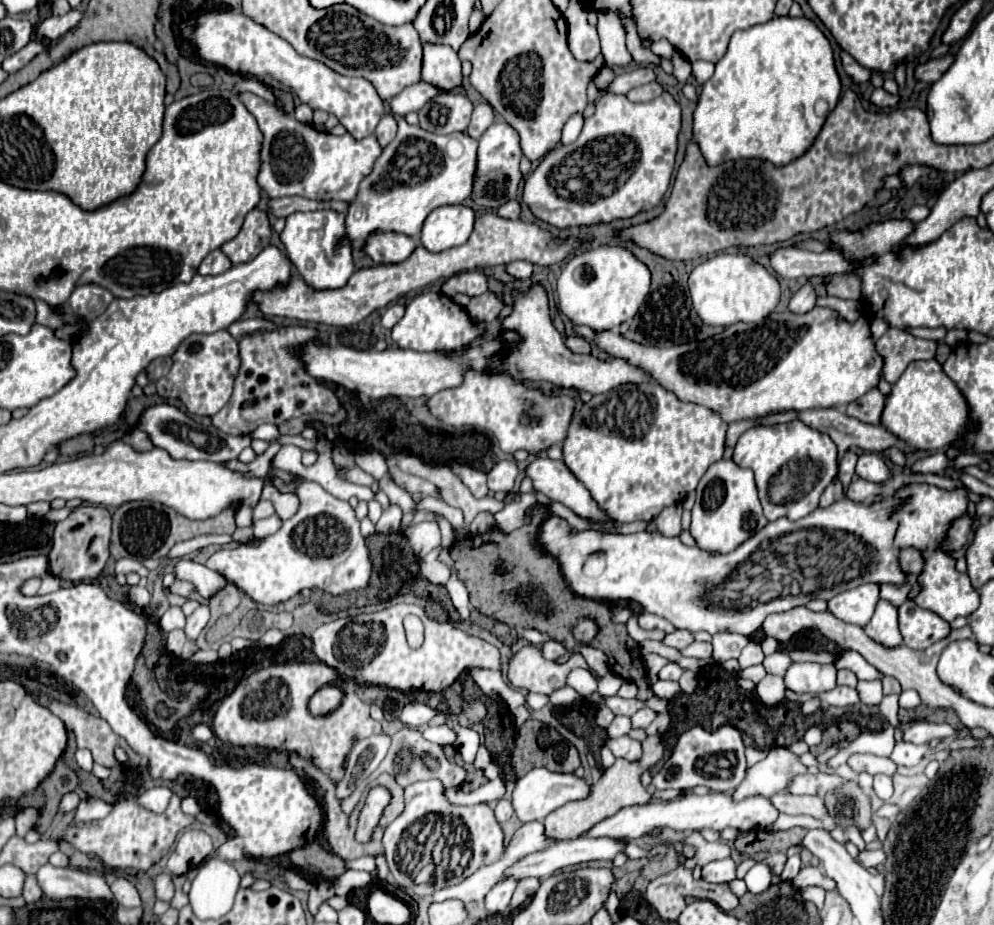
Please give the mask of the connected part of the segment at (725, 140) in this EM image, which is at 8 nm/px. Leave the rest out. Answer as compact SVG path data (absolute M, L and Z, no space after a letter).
M774 17L768 23L732 35L726 55L716 63L714 75L702 85L698 95L692 139L698 143L700 153L710 167L736 159L760 159L782 167L802 157L812 147L826 121L829 107L836 107L838 97L840 79L834 67L832 47L824 33L806 17Z

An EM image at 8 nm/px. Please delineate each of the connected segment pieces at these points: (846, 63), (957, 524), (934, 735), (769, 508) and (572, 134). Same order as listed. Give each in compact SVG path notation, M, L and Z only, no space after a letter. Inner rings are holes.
M846 51L840 53L840 61L842 61L844 71L846 71L856 83L866 83L866 81L870 81L870 71L868 71L866 67L858 65Z
M964 515L962 519L956 519L948 531L948 541L952 541L952 551L962 549L962 545L968 541L970 535L970 525L972 525L972 517Z
M918 721L910 729L904 731L904 741L910 741L914 745L922 745L926 741L946 739L952 735L954 735L954 729L948 723L936 725L936 723L928 723L928 721Z
M790 421L774 427L756 427L746 431L736 447L732 461L754 471L758 499L768 521L786 517L798 521L818 507L822 491L838 475L838 449L828 435L806 427L802 421Z
M580 113L572 115L572 117L568 119L568 123L564 125L564 129L562 129L562 143L564 143L564 145L574 143L574 141L578 139L580 131L582 131L582 125L584 125L584 117L582 117Z

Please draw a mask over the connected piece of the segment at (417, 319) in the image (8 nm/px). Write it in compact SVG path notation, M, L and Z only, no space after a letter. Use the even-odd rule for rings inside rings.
M420 293L406 306L406 315L392 327L392 341L400 349L412 349L412 351L450 351L464 347L470 339L478 335L494 335L500 331L500 323L478 323L474 325L470 315L464 307L456 305L450 297L444 293Z

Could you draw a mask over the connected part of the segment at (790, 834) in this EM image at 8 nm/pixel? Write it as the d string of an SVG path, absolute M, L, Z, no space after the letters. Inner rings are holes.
M794 827L788 831L754 831L754 833L746 831L746 833L740 833L734 845L744 855L754 855L762 851L786 851L792 845L802 841L804 831L806 829L802 827Z

